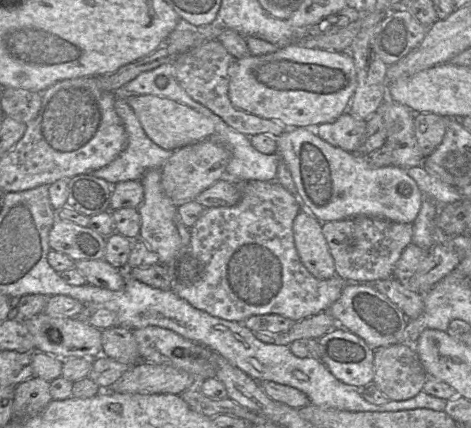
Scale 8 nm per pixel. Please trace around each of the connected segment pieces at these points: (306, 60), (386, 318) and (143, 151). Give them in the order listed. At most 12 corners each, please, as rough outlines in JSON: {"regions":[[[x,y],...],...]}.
{"regions":[[[289,44],[235,59],[232,105],[286,129],[344,114],[349,52]],[[347,282],[328,311],[373,350],[408,318],[372,283]],[[117,98],[126,147],[90,173],[112,185],[141,180],[174,152],[147,136],[134,110]]]}

